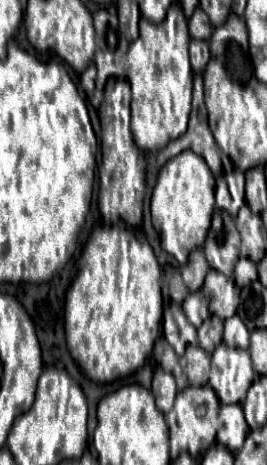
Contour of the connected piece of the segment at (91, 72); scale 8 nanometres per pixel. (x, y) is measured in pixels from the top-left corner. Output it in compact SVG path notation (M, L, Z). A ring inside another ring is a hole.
M90 64L88 70L80 76L80 88L82 88L86 94L92 94L92 92L94 92L94 80L96 80L96 66Z

